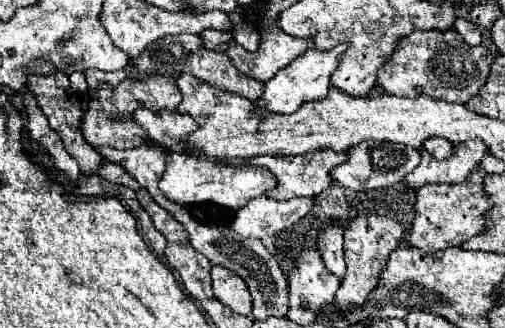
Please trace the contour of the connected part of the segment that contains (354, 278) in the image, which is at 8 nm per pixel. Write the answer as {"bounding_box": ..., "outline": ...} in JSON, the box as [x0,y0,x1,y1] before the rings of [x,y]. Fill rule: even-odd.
{"bounding_box":[337,210,405,312],"outline":[[[369,210],[365,214],[349,220],[349,226],[345,230],[347,272],[345,272],[345,278],[341,280],[341,286],[337,290],[337,308],[341,312],[349,312],[349,308],[361,306],[365,302],[367,294],[377,284],[379,272],[387,266],[389,254],[403,240],[403,234],[405,234],[405,226],[401,222],[397,222],[395,218],[389,218],[389,216],[381,216],[375,210]]]}

